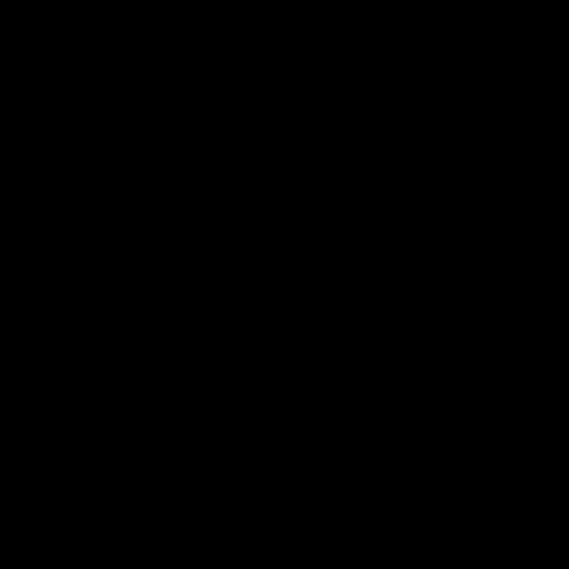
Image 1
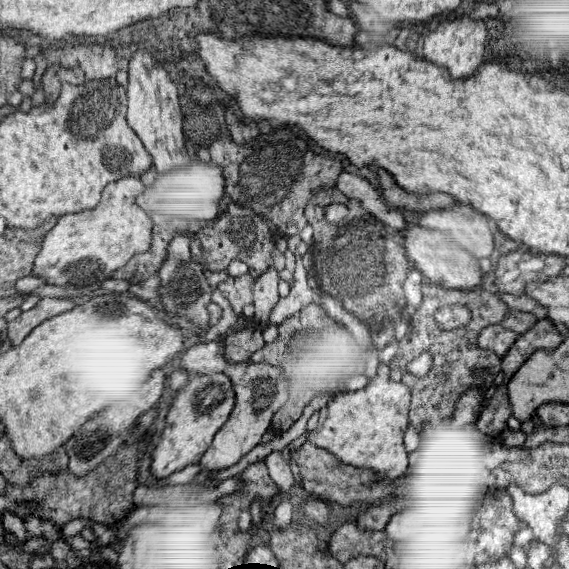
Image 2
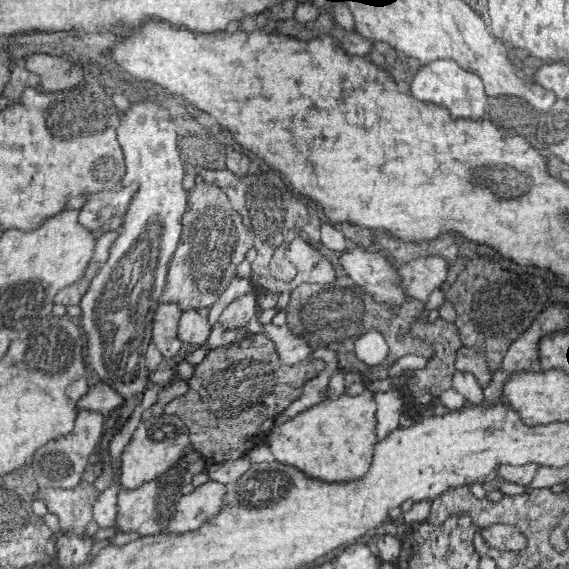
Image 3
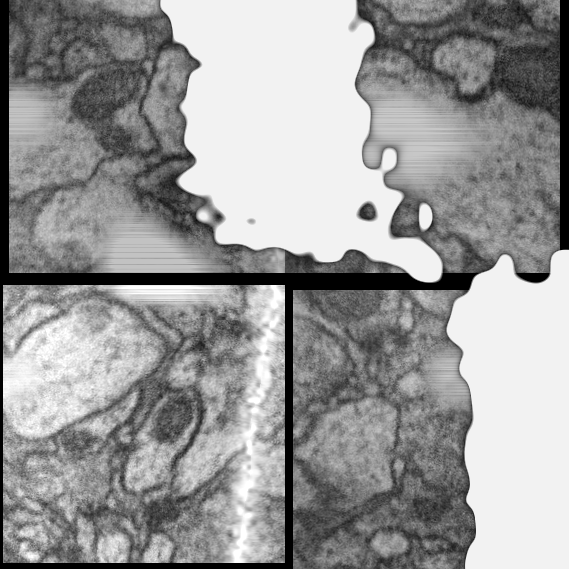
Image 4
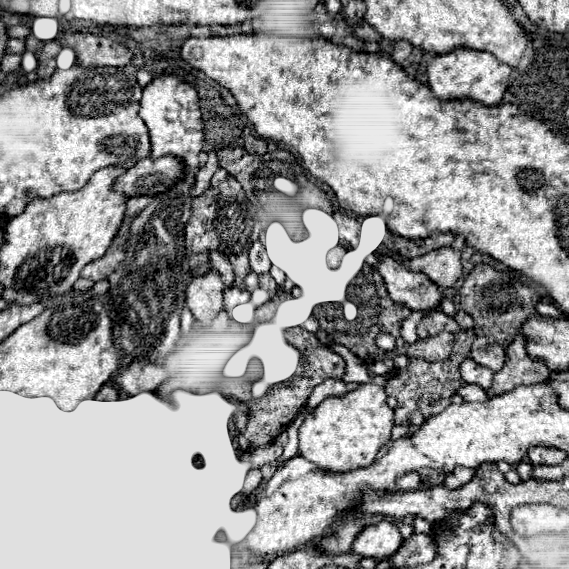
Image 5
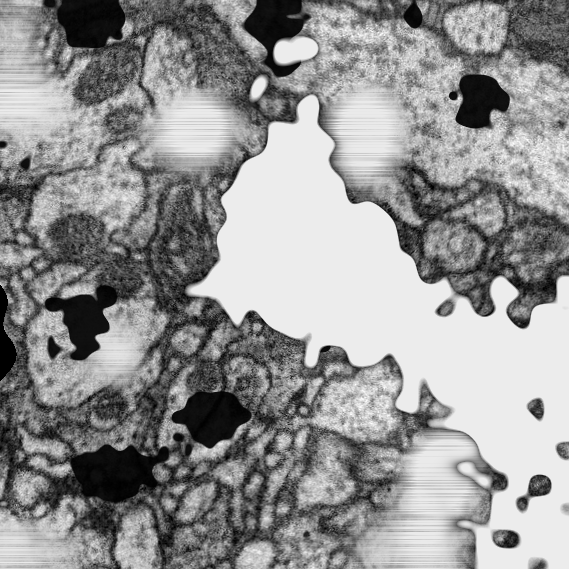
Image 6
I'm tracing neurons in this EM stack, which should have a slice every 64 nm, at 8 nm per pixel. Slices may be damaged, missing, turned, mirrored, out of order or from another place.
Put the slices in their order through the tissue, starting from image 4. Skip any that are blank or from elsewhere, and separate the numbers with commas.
4, 2, 6, 5, 3

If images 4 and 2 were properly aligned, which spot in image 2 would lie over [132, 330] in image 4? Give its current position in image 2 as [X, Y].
[153, 323]

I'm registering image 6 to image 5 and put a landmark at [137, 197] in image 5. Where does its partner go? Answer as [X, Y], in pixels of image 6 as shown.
[150, 176]

